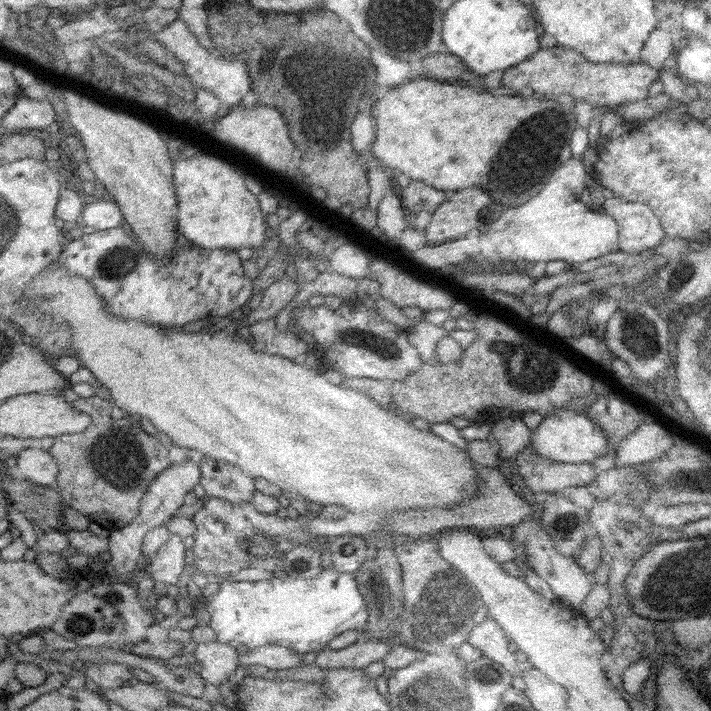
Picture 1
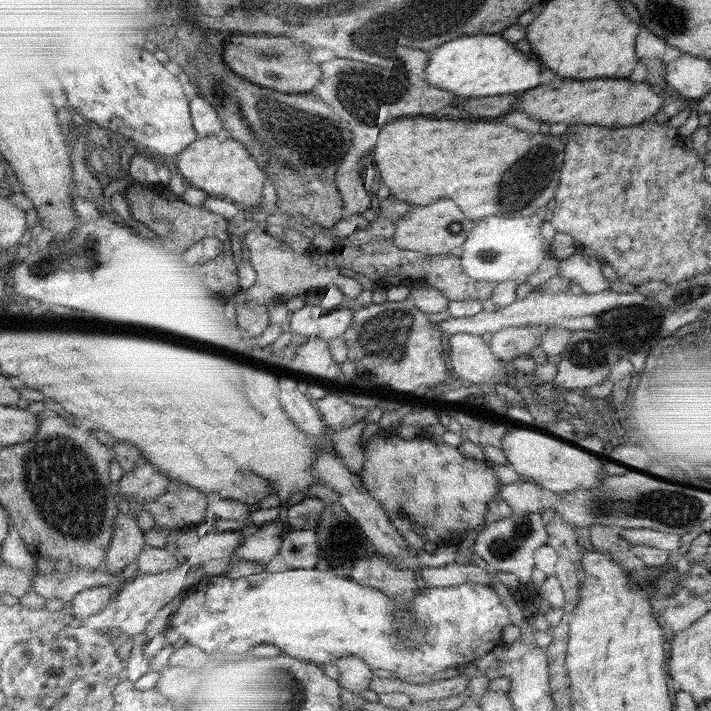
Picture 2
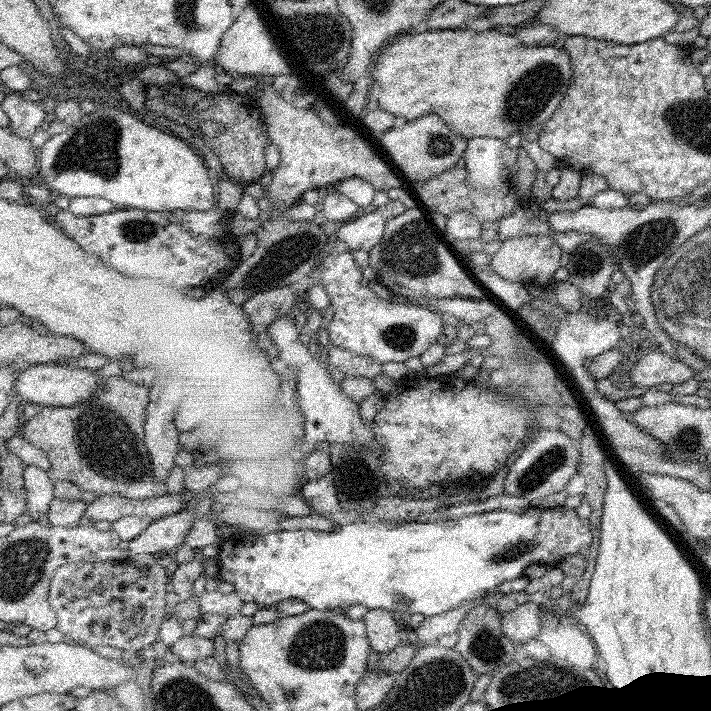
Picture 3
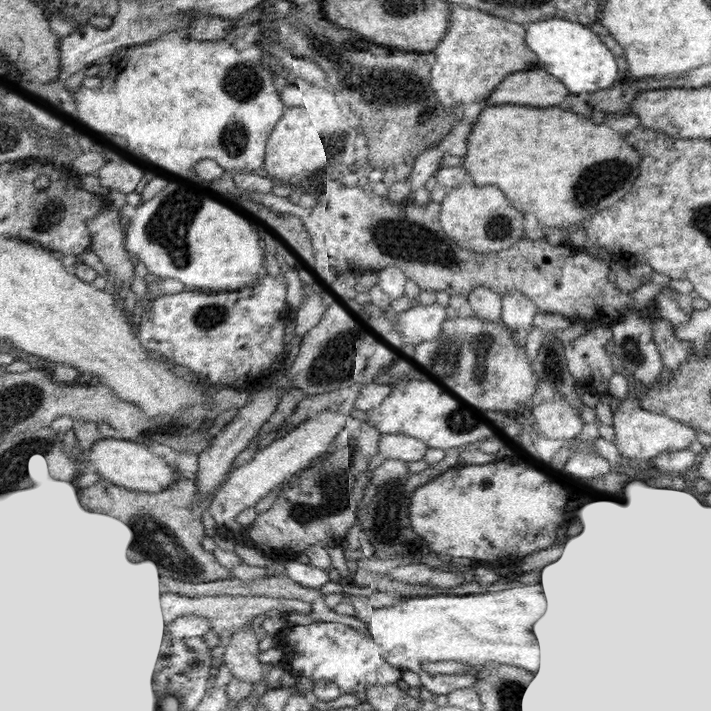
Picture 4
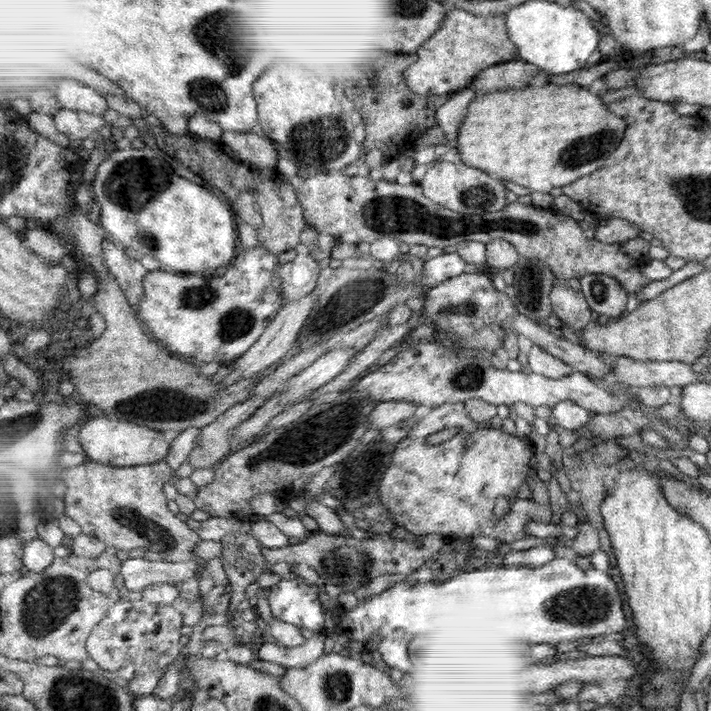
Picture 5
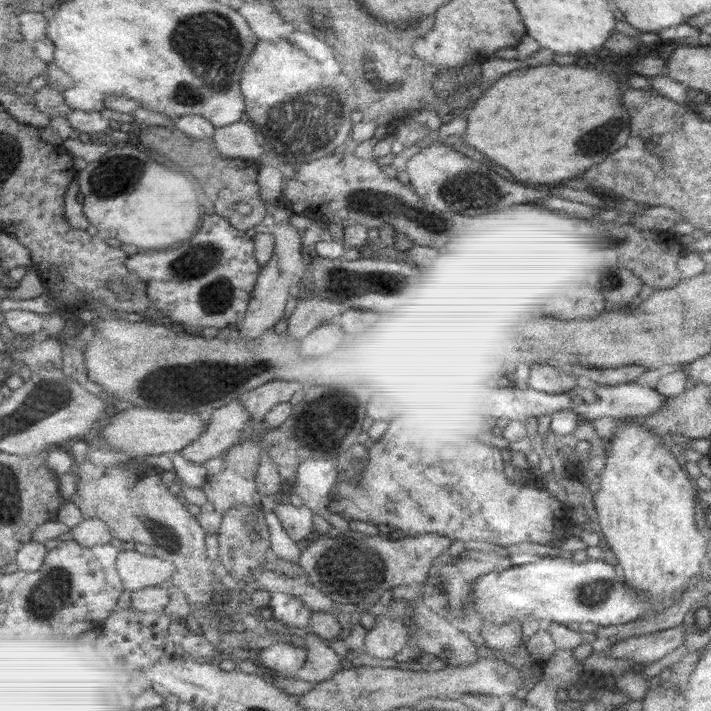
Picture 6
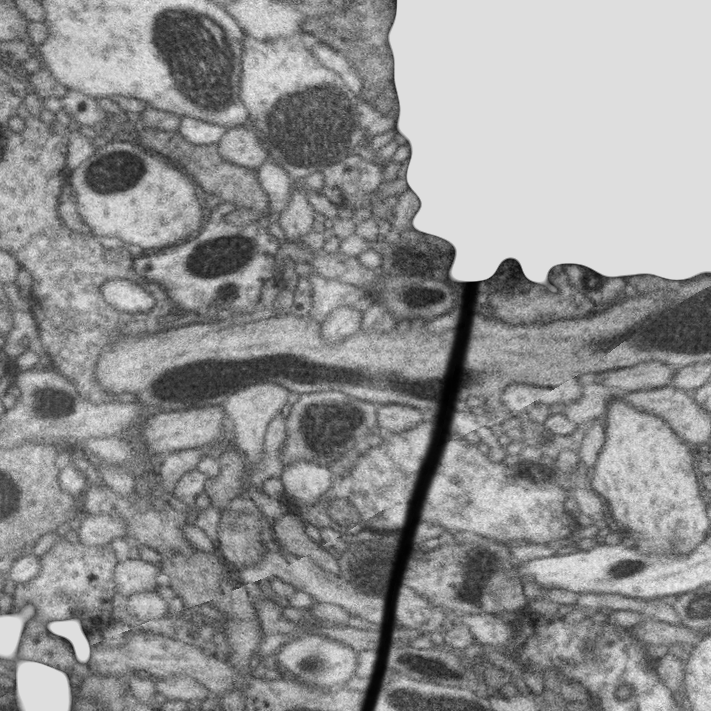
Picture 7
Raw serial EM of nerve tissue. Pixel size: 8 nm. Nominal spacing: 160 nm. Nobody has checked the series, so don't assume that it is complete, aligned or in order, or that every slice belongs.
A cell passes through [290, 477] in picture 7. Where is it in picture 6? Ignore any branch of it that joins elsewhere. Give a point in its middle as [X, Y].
[315, 481]

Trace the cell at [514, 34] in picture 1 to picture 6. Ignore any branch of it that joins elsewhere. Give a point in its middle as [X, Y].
[567, 19]

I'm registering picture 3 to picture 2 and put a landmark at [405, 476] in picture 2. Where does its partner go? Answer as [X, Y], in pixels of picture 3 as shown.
[431, 428]

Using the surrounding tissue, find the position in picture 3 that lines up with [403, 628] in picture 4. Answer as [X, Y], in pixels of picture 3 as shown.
[375, 561]

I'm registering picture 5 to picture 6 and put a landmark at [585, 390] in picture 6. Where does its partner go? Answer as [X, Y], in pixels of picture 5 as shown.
[584, 385]

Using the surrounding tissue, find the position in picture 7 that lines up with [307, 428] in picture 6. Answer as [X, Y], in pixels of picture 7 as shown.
[303, 435]

